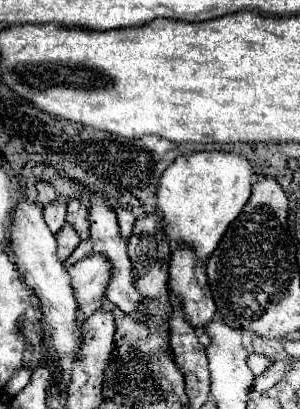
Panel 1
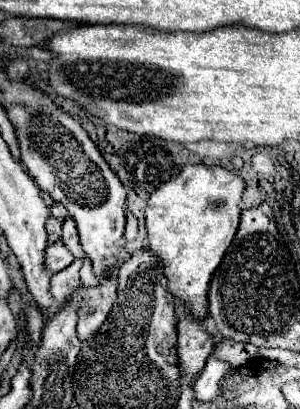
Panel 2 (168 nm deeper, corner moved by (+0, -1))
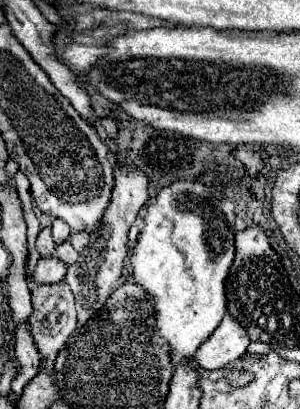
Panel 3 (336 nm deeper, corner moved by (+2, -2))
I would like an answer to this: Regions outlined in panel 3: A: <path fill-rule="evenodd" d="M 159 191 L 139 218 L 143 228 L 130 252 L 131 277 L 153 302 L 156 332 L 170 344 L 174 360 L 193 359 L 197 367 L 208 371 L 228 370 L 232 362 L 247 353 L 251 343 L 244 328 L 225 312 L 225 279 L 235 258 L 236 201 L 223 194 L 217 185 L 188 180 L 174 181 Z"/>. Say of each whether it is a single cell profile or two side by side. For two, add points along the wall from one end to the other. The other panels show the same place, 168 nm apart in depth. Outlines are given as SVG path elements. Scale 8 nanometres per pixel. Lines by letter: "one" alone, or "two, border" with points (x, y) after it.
A: two, border (227, 313), (195, 350), (192, 354), (193, 358)

